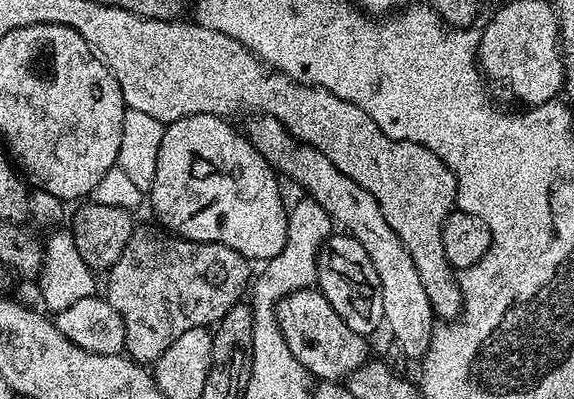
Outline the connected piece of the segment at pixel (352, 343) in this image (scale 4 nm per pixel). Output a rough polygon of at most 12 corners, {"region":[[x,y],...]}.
{"region":[[318,288],[275,307],[287,352],[312,378],[342,382],[368,338]]}

